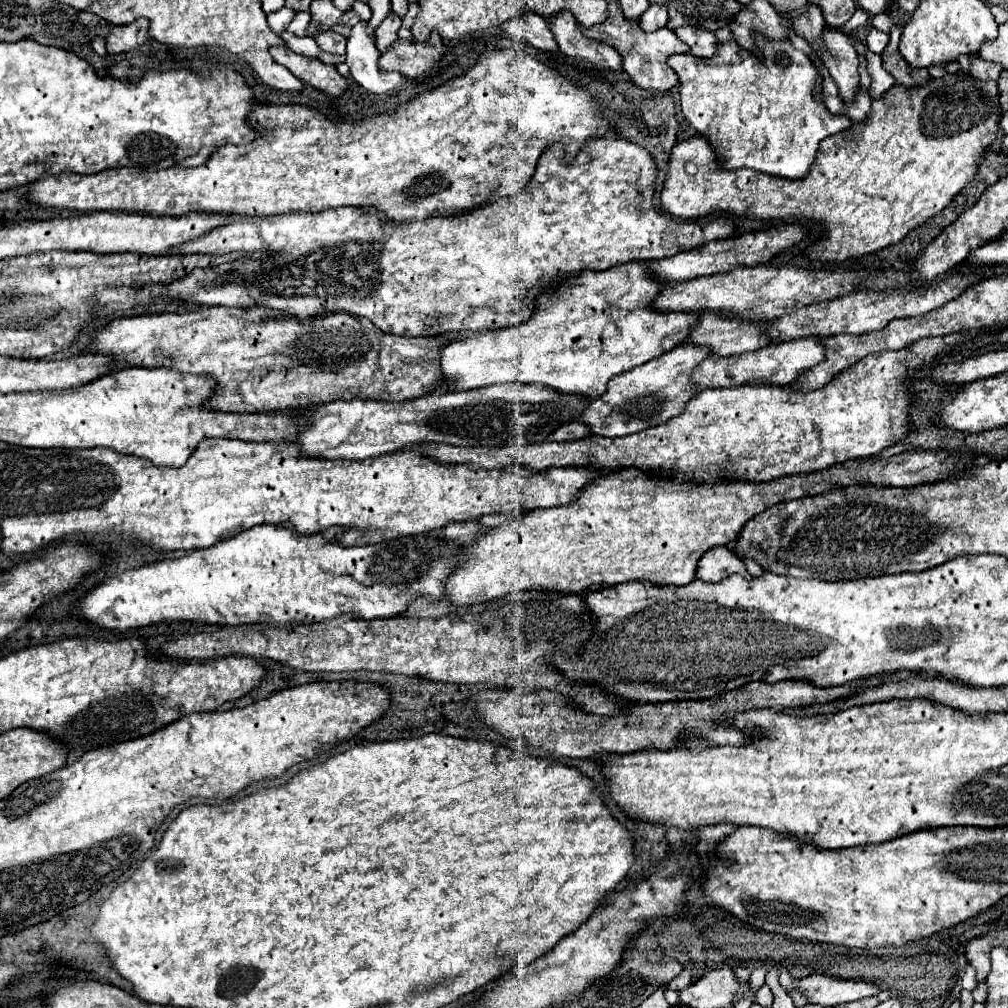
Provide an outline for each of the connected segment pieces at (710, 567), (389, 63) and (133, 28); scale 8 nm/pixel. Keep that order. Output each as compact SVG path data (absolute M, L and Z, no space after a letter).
M711 547L699 559L699 571L701 571L701 581L709 581L709 583L719 583L733 573L751 579L743 561L727 547Z
M431 35L427 43L413 43L399 39L387 53L381 55L379 67L383 71L397 71L409 79L415 79L435 67L443 55L443 43L439 35Z
M139 19L131 25L117 25L115 31L111 31L111 35L107 35L107 39L105 39L107 51L113 55L119 55L119 53L139 49L141 45L145 45L149 41L147 29L149 29L147 19Z

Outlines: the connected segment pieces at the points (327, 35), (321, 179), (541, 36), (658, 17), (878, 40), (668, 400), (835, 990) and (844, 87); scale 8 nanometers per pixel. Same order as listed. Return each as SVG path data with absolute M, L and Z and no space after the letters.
M325 31L325 33L319 33L315 37L315 41L319 43L319 47L327 53L333 53L333 55L343 55L345 53L345 43L347 39L335 31Z
M497 49L497 51L489 51L485 55L479 57L479 63L475 67L471 67L467 73L463 73L461 77L433 89L427 93L421 93L417 99L399 105L399 109L393 115L377 115L373 119L365 119L361 123L333 123L329 119L325 119L321 113L317 113L315 109L309 109L305 105L266 105L256 104L251 109L247 121L251 123L253 129L261 127L267 133L253 139L247 145L233 145L227 143L223 147L219 147L205 165L201 167L169 167L169 169L161 169L155 173L149 171L141 171L141 169L133 169L133 167L121 167L121 169L105 169L101 173L95 175L79 175L79 173L59 173L59 175L43 175L37 181L29 183L25 187L25 199L35 205L35 207L43 207L43 209L73 209L73 211L127 211L127 213L149 213L149 215L187 215L193 211L199 213L231 213L231 215L239 215L239 217L263 217L263 215L275 215L275 213L289 213L289 211L321 211L321 209L335 209L335 207L375 207L379 211L383 211L387 215L387 219L397 221L397 223L405 223L405 221L417 221L417 219L427 219L427 217L441 217L441 215L457 215L469 209L475 209L479 205L485 205L493 199L499 197L507 197L513 193L519 193L531 179L537 159L543 153L545 147L549 147L555 141L561 141L565 145L565 161L571 163L571 159L577 155L577 151L583 147L585 141L595 139L595 137L607 137L613 129L609 125L609 119L603 119L597 115L597 103L591 99L591 95L577 87L573 81L569 81L567 77L561 77L555 69L545 67L541 61L537 61L535 57L523 53L523 51L515 51L515 49Z
M527 13L527 15L519 15L519 19L511 19L503 25L503 29L513 35L513 39L525 41L529 45L533 45L535 49L541 51L549 51L549 53L559 53L557 41L551 33L549 23L535 13Z
M651 5L643 17L639 19L639 29L641 31L657 31L661 27L667 25L667 9L665 7L659 7L659 5Z
M873 27L873 29L869 31L869 35L867 35L865 45L867 45L867 49L869 49L869 51L873 51L873 53L881 53L881 51L885 49L887 41L889 41L889 35Z
M675 347L657 359L651 359L627 373L615 375L607 383L607 391L595 399L581 415L581 421L589 427L593 435L601 437L623 437L631 433L639 433L653 425L665 423L671 417L677 417L687 399L697 391L691 391L691 371L699 365L709 351L703 347Z
M787 969L781 971L779 983L785 991L801 991L809 1003L819 1005L839 1005L847 1001L857 1001L863 997L877 995L881 989L867 981L845 981L827 975L809 975L805 979L793 979Z
M823 29L823 51L827 51L827 71L837 83L839 97L845 103L855 101L859 91L859 55L851 37L837 29Z

